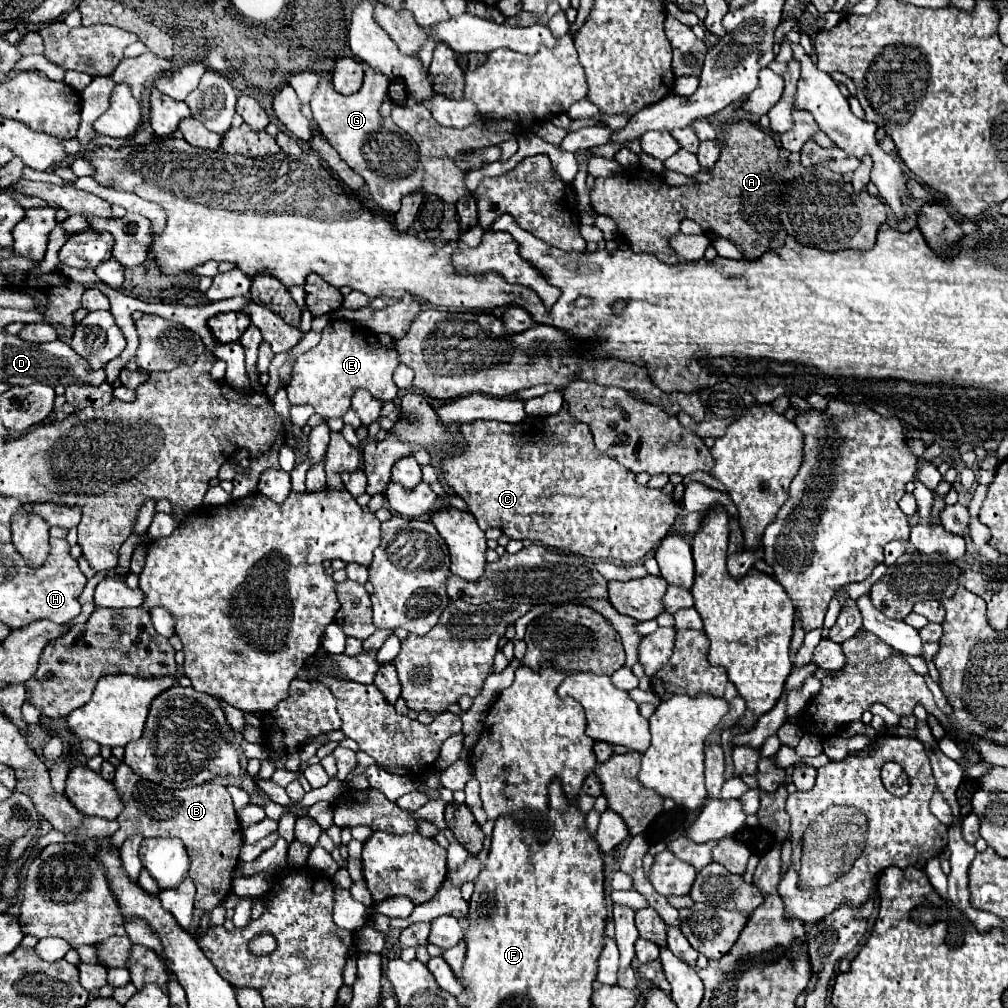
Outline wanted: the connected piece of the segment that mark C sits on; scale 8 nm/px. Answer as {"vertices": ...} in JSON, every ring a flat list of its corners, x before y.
{"vertices":[[566,402,560,412,552,416,526,416,518,424,474,420,470,424,462,424,460,434,466,444,458,450,444,452,440,460,442,474,454,494,468,504,468,510,476,516,482,530,500,528,512,540,528,538,546,548,636,564,668,534,682,514,682,500,676,502,672,494,668,496,662,490,638,486,634,472,622,468,622,464,610,460,610,456,602,456,594,446,590,428,568,414]]}

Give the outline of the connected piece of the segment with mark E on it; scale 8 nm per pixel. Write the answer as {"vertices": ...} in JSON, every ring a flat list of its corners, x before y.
{"vertices":[[331,319,322,330,320,342,296,358,294,376,286,392,292,404,310,404,322,418,340,418,348,412,356,388,366,388,372,396,384,402,394,400,398,386,394,384,392,374,398,364,396,342,384,346,370,330,340,319,332,322]]}

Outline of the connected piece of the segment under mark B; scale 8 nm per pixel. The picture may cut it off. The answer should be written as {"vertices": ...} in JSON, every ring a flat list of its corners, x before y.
{"vertices":[[124,762,116,768,112,782,124,802,124,810,118,816,120,830,112,836,118,850,128,836,180,836,190,856,190,878,196,884,196,902,200,910,212,910,226,900,232,892,232,876,238,866,238,854,242,846,242,828,238,826,232,796,226,786,198,784,184,790,166,790,154,782,144,782]]}

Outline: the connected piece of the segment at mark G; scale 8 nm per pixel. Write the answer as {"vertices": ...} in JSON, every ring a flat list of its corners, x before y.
{"vertices":[[366,66,364,84,352,96,342,96,334,90,330,80,320,78,318,88,312,94,310,108,314,120,320,126,320,132,326,140,336,148,340,158,358,172,374,198,374,202,386,212,398,212,400,200,406,194,422,188,422,162,418,154,418,146,410,134,398,128,392,118,382,118,378,108,384,102,388,90,388,78,378,72,378,68]]}

